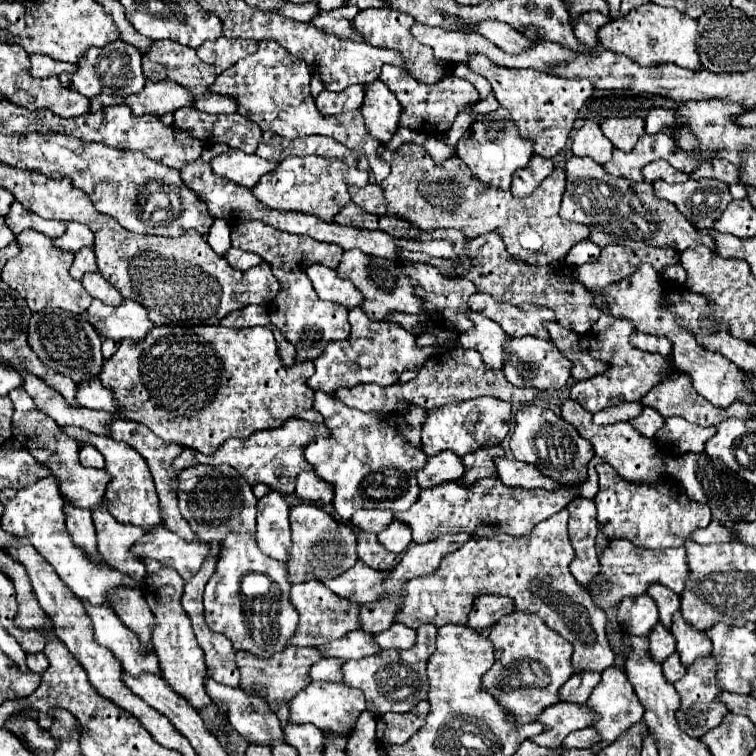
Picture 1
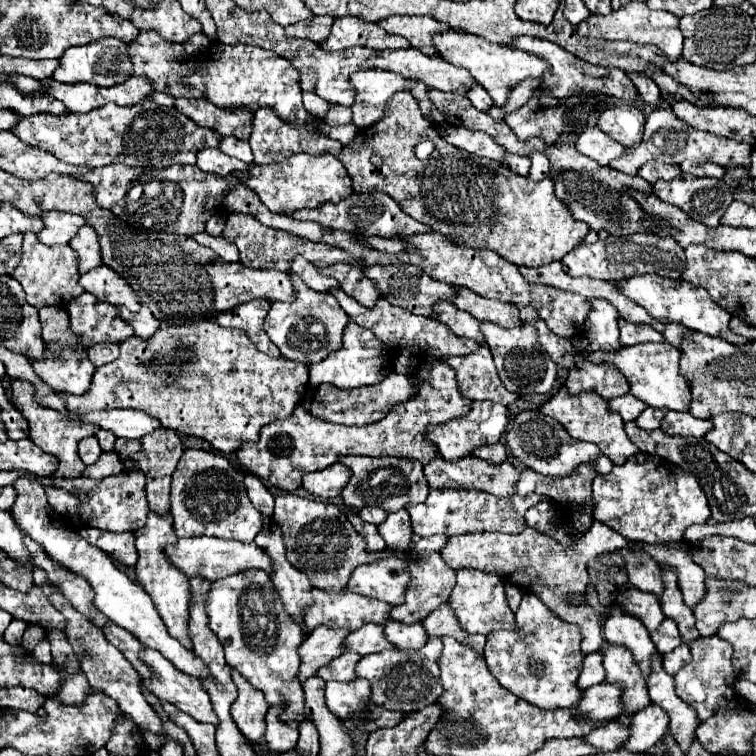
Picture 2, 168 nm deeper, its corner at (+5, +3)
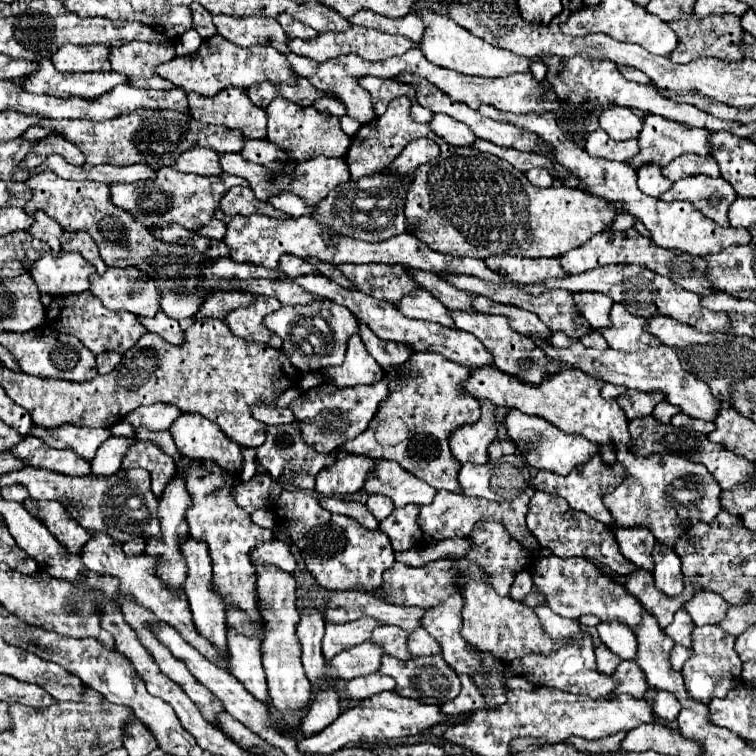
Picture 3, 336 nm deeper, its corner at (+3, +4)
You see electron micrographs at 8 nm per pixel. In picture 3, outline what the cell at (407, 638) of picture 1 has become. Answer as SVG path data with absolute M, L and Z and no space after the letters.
M417 628L417 632L411 632L407 636L407 648L409 648L411 656L439 654L437 640L433 636L429 636L429 632L425 632L425 628Z

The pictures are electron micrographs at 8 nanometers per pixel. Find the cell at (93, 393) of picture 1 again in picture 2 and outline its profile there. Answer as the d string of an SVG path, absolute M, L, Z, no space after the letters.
M59 343L45 345L43 359L29 359L29 363L41 381L55 391L71 395L83 395L89 389L95 371L85 349L63 347Z

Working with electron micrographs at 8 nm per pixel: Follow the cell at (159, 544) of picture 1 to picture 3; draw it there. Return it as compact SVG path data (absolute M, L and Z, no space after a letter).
M271 540L259 544L255 550L251 550L251 564L253 566L275 566L283 572L295 570L295 558L291 556L289 544L281 540Z

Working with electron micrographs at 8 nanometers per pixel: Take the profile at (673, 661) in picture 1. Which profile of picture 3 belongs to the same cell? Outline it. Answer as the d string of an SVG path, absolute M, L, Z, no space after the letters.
M673 646L671 650L671 666L673 670L681 670L683 664L693 656L693 650L691 648L685 648L685 646Z

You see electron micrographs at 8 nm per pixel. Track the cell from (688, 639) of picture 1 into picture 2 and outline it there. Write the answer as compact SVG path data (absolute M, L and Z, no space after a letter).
M673 567L661 569L663 579L663 595L661 595L661 607L665 617L673 619L679 625L683 643L691 643L699 637L699 631L695 629L695 615L693 611L683 603L681 589L677 585L677 571Z

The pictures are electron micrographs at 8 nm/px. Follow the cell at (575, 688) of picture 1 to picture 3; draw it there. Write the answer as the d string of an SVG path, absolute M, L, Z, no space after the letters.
M605 644L595 648L595 656L597 656L597 670L601 674L613 674L615 668L619 666L619 662L621 662L615 654L611 654L611 650Z

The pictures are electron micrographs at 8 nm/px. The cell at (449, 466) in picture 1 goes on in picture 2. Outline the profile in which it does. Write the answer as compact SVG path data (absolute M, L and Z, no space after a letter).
M471 455L461 461L455 461L455 463L435 457L429 465L423 467L423 471L425 471L425 477L427 477L431 489L477 489L477 491L485 491L485 493L491 493L497 497L511 497L515 493L517 481L519 481L519 469L511 461L493 465L489 461L481 461Z

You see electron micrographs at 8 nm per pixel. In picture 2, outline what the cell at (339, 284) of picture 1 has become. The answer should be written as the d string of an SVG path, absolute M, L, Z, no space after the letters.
M295 255L295 257L291 259L291 273L297 273L297 275L305 281L307 287L311 287L311 289L315 289L315 291L321 291L321 293L329 291L331 287L337 287L337 281L333 281L333 277L321 275L321 273L317 271L317 267L313 267L313 263L307 261L307 259L301 257L301 255Z

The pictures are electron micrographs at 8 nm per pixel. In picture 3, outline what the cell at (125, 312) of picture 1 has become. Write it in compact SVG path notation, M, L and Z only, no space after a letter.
M157 312L155 316L151 318L139 318L139 322L149 330L149 332L155 332L159 336L163 336L167 342L171 344L179 344L183 340L183 330L179 326L177 320L173 318L167 318L165 312Z

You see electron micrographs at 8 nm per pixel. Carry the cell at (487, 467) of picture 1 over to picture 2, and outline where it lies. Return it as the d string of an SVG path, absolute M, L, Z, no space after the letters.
M495 443L495 445L483 445L483 447L477 447L473 451L475 457L479 459L485 459L485 461L491 461L491 463L501 463L507 459L507 449L503 443Z

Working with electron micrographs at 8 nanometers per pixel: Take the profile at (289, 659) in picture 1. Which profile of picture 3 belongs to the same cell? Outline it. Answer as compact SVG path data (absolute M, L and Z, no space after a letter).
M363 616L355 622L345 622L345 624L325 624L325 638L323 638L325 660L331 660L335 654L347 648L367 642L375 626L379 626L379 622L369 616Z

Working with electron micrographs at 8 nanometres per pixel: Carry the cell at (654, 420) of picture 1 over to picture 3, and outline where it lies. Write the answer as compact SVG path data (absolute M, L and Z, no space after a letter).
M663 400L659 406L655 406L655 410L653 410L653 418L659 420L661 424L667 424L667 422L677 414L677 412L679 412L677 406L671 406L669 402Z

